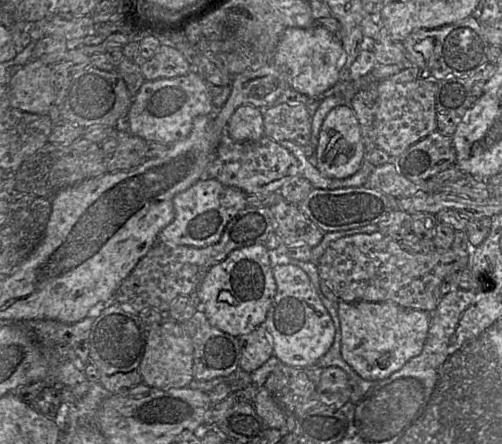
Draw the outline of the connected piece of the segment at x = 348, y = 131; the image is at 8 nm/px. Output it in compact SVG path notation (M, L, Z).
M349 104L333 108L323 121L318 145L315 149L315 166L328 178L345 179L354 175L365 159L365 147L360 125Z

